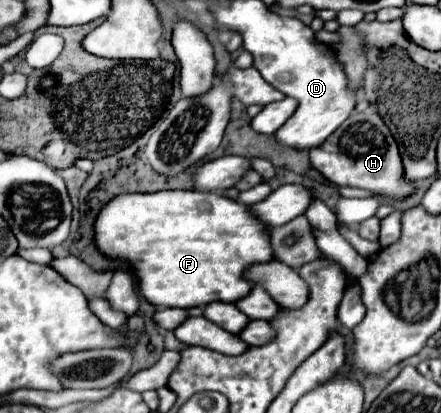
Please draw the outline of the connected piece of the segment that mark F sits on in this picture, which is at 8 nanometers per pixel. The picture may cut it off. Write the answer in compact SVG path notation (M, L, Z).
M160 190L152 194L120 194L100 210L94 230L100 252L128 260L138 276L142 296L160 308L206 306L214 300L238 302L254 288L254 284L244 278L244 272L252 264L274 260L270 228L246 204L216 192Z

